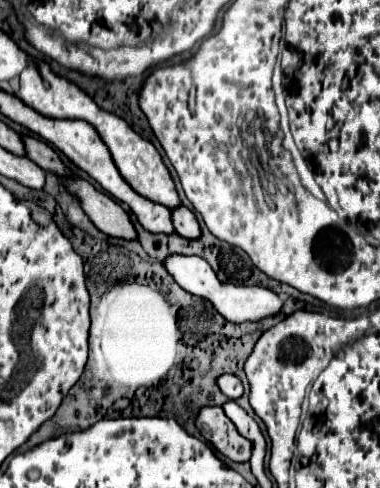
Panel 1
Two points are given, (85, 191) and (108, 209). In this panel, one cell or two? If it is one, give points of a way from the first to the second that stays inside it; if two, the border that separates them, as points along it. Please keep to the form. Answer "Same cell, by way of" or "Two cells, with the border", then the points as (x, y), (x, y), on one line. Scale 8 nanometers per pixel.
Same cell, by way of (97, 203)

